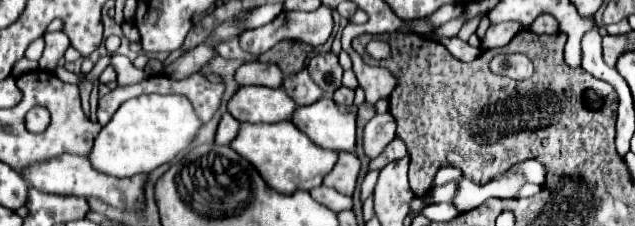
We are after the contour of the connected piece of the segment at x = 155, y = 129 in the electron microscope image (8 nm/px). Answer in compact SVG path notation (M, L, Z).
M145 94L127 100L111 118L107 126L95 138L95 146L89 152L89 162L97 172L125 178L135 174L149 174L161 164L171 162L181 150L185 150L201 128L201 120L193 112L193 106L185 96L169 94Z

